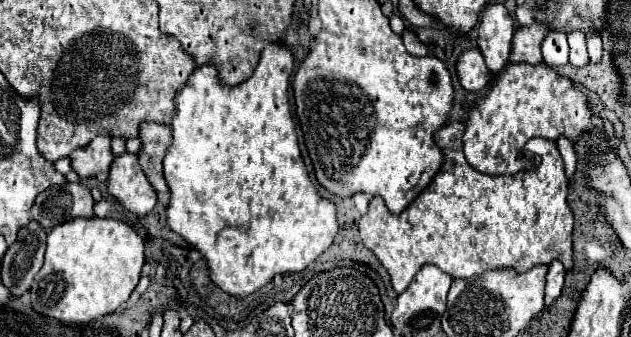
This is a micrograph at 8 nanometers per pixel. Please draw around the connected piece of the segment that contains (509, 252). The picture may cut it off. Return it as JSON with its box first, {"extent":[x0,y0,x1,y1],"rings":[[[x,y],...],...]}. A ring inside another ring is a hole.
{"extent":[358,119,574,293],"rings":[[[466,119],[454,121],[440,129],[434,139],[442,145],[446,157],[440,173],[434,181],[406,207],[400,215],[394,215],[384,205],[382,197],[372,197],[368,213],[360,219],[358,229],[364,245],[380,259],[392,279],[392,287],[396,293],[402,293],[418,269],[426,263],[440,267],[444,273],[454,279],[470,279],[482,275],[488,269],[512,267],[516,271],[528,271],[538,263],[550,265],[554,259],[562,261],[566,269],[572,267],[572,227],[574,213],[568,207],[568,179],[564,173],[564,161],[556,142],[543,138],[529,140],[524,150],[533,156],[542,157],[542,163],[536,169],[522,170],[516,175],[486,175],[468,165],[462,153],[462,131],[466,127]]]}

